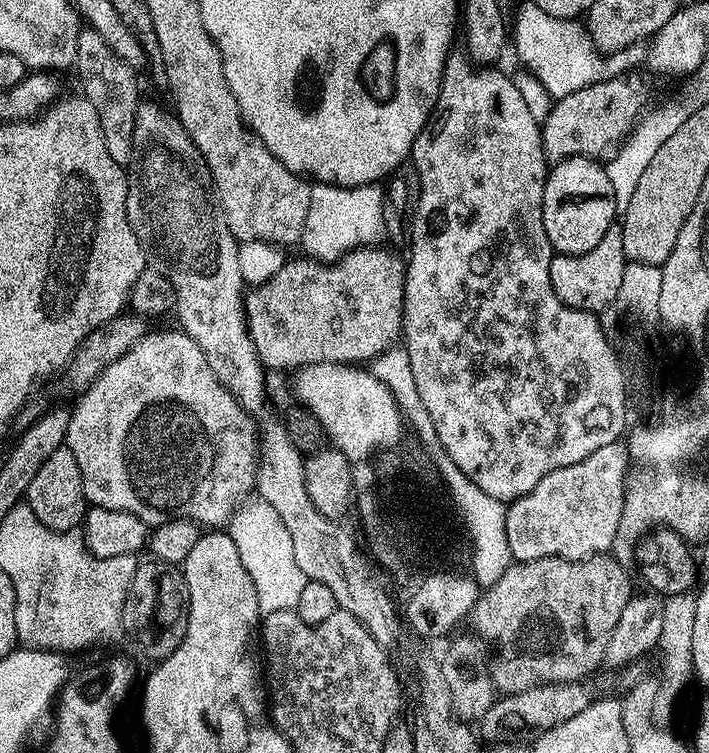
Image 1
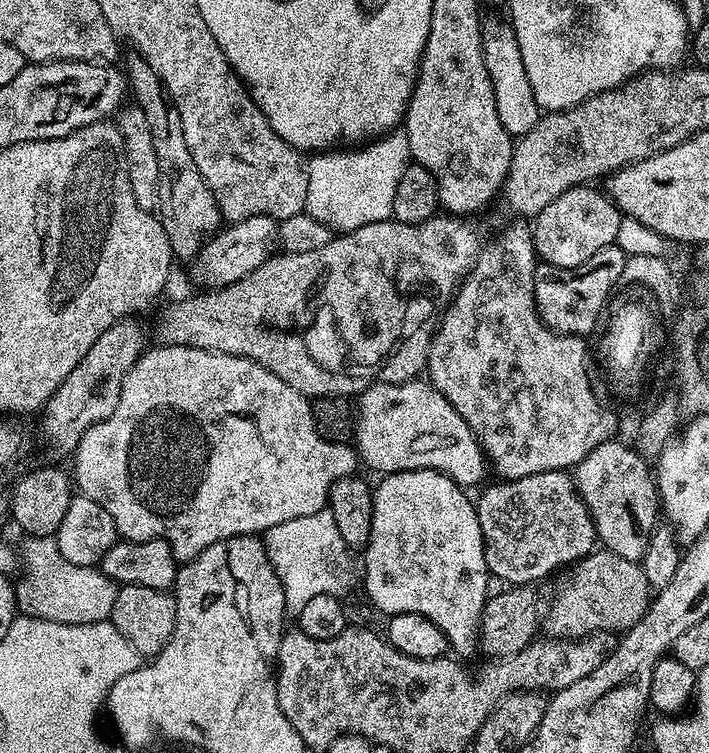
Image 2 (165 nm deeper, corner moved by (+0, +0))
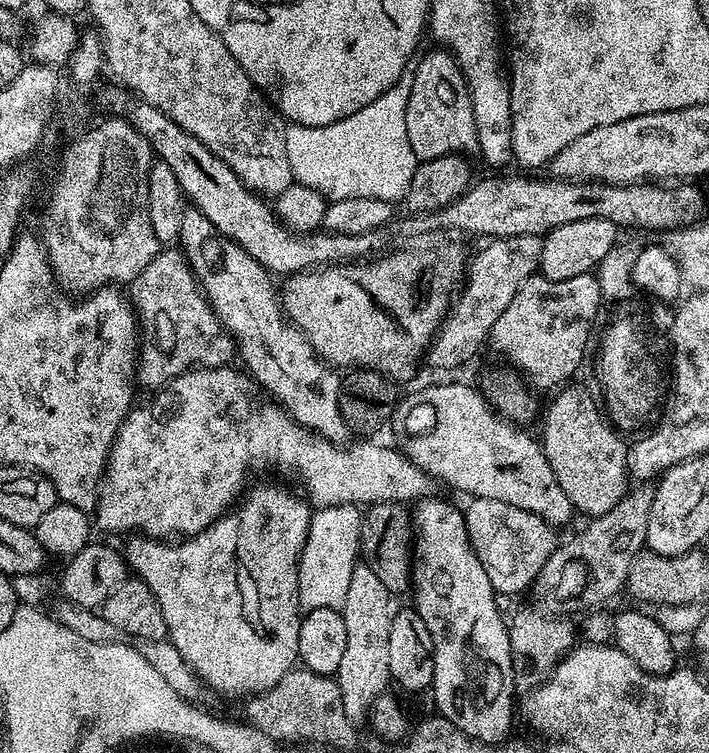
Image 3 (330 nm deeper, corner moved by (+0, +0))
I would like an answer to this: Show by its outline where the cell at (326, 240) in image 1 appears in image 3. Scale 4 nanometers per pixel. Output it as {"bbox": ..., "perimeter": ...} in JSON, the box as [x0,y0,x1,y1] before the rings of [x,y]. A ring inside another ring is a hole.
{"bbox":[284,70,418,202],"perimeter":[[[405,70],[398,78],[398,82],[394,86],[390,86],[390,90],[386,90],[386,94],[374,98],[374,102],[370,102],[370,106],[362,106],[362,110],[358,110],[358,114],[350,114],[333,124],[314,126],[313,128],[289,123],[285,127],[284,133],[286,134],[286,158],[290,158],[293,181],[302,186],[310,186],[310,190],[318,190],[329,201],[341,200],[342,198],[378,198],[389,202],[403,201],[408,195],[410,178],[414,178],[414,170],[418,163],[414,150],[410,146],[410,138],[406,138],[406,102],[410,102],[410,86],[414,86],[414,78],[411,71]]]}

